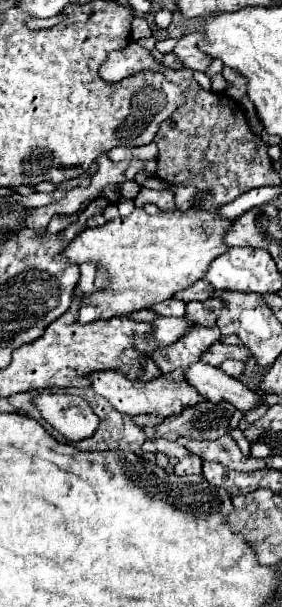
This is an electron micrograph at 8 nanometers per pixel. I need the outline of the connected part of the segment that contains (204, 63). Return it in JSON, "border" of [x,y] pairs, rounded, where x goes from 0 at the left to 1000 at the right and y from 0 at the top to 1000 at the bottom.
{"border":[[[660,54],[631,64],[624,77],[617,77],[617,91],[652,104],[660,114],[702,114],[702,117],[730,117],[730,110],[745,107],[752,94],[738,94],[730,87],[716,87],[695,71],[716,64],[709,54]]]}

